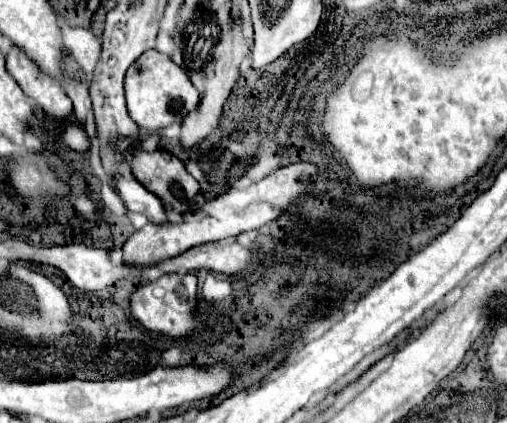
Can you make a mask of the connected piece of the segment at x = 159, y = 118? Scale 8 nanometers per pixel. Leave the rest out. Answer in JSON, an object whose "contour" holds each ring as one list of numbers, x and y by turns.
{"contour":[[155,49,145,51,127,69,125,95,127,95,127,109,131,119,147,133,157,133,159,129,165,129,177,121,183,121,183,117,199,103,199,93,189,81,185,69,181,69,167,55]]}

